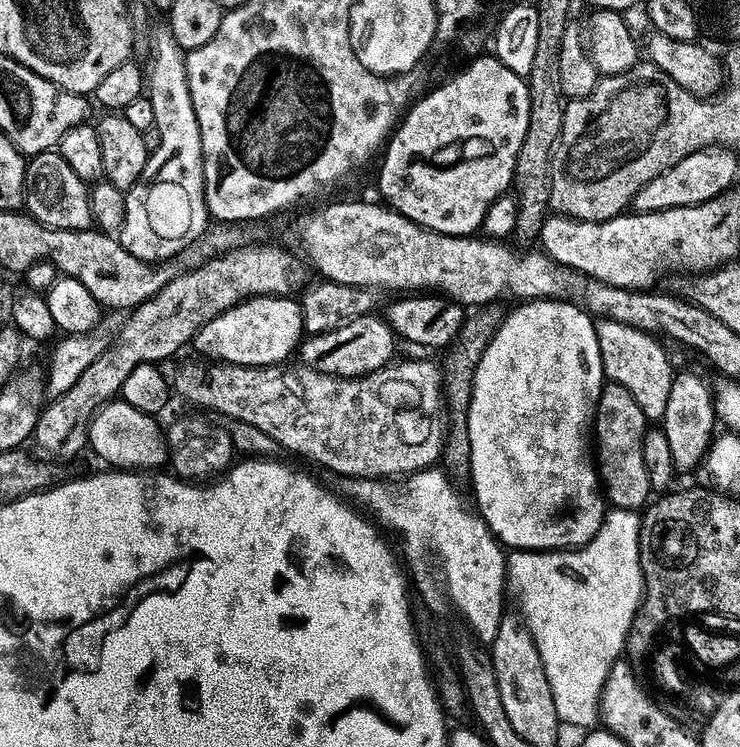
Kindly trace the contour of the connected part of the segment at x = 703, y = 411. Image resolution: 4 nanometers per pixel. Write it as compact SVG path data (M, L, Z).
M681 371L673 382L670 400L662 421L662 431L669 439L677 473L684 474L691 468L699 469L703 465L714 439L712 430L717 426L716 401L710 384L707 384L696 372Z

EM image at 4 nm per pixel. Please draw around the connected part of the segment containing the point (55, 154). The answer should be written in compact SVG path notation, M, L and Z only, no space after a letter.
M59 151L43 152L31 157L27 161L28 173L25 176L24 208L27 215L32 216L42 226L53 228L54 230L66 230L67 232L86 232L93 227L92 219L92 193L89 185L84 183L74 170L70 170L70 165L66 163L66 158L62 158Z

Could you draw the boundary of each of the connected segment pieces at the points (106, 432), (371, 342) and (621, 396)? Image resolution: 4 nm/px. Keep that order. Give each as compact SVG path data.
M118 398L96 413L89 428L89 447L95 451L111 469L117 471L158 472L170 462L168 439L158 420L142 413L136 407Z
M371 314L346 322L339 329L326 334L311 335L301 343L300 358L307 367L316 367L327 376L342 380L356 380L387 367L393 361L398 344L395 332L381 317Z
M616 382L607 383L599 400L594 434L601 485L609 505L617 511L643 511L652 498L654 491L644 462L644 440L649 430L650 421L630 390Z

